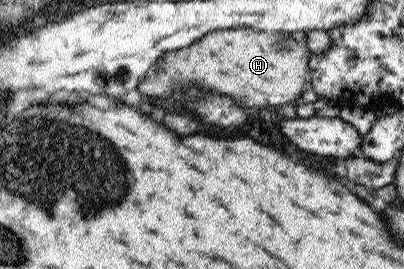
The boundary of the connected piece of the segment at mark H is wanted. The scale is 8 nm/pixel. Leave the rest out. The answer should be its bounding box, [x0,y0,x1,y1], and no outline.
[136,29,311,108]

